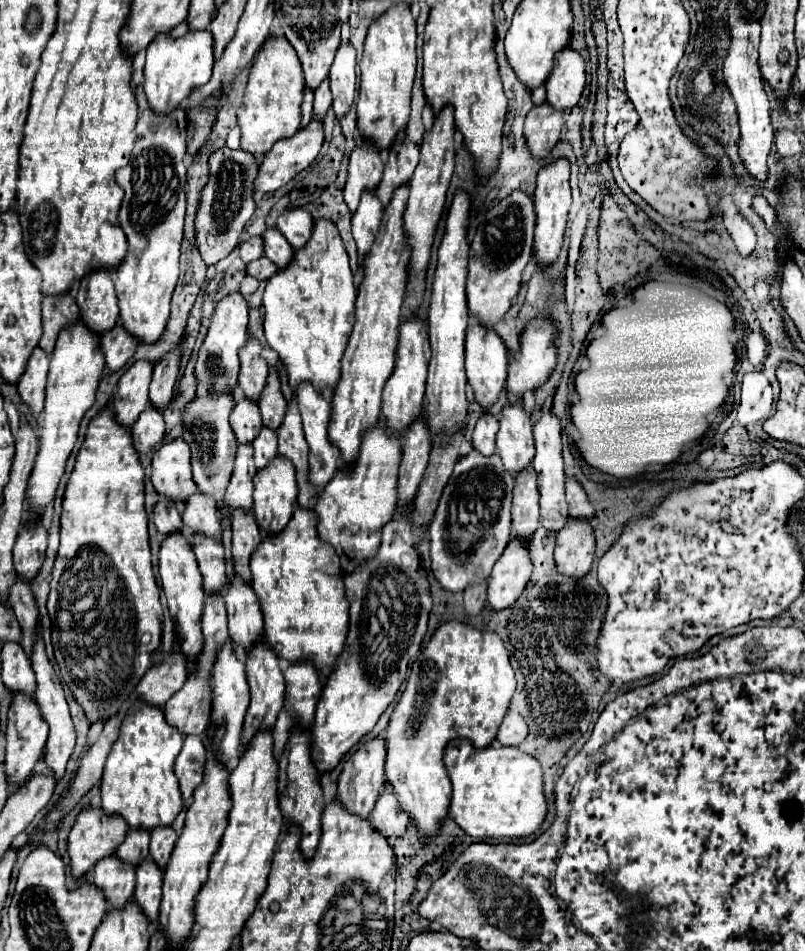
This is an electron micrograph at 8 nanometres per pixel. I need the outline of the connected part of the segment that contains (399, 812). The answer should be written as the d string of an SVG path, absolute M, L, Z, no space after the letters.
M384 782L384 790L378 796L378 802L372 810L372 826L378 828L384 836L402 836L408 826L408 814L398 806L398 798L394 796L394 786L390 782Z

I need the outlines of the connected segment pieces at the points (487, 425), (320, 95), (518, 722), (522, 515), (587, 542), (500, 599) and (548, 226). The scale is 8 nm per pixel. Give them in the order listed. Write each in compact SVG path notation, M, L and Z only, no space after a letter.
M484 412L474 428L472 440L474 440L474 448L480 454L494 454L496 452L496 432L498 432L498 418L490 412Z
M326 78L326 82L322 82L322 86L318 86L318 90L314 92L314 114L320 118L320 120L324 120L324 116L326 116L326 110L328 110L328 106L332 104L332 94L330 94L330 80Z
M508 710L508 714L504 716L500 728L498 728L498 742L502 746L518 746L518 742L522 742L528 734L528 728L526 728L526 722L524 718L518 714L518 712L512 712Z
M528 466L522 474L516 474L514 502L512 502L512 536L530 540L538 528L538 486L534 478L534 468Z
M566 522L566 526L556 536L554 558L558 570L568 576L584 576L594 560L596 536L590 522Z
M510 538L506 550L494 564L488 582L488 604L496 610L508 608L522 594L532 574L530 550L516 538Z
M558 158L552 164L540 168L538 178L536 178L536 192L534 192L534 206L536 206L536 230L534 230L534 254L538 264L548 264L552 262L562 246L562 236L564 236L564 226L566 226L566 214L572 204L570 196L570 162L566 158Z

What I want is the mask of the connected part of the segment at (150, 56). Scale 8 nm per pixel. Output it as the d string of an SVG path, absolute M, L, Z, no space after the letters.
M208 30L188 32L182 38L172 38L170 34L156 34L146 52L144 68L144 90L150 108L160 114L172 112L180 102L184 102L194 86L206 84L210 80L214 66L214 38Z

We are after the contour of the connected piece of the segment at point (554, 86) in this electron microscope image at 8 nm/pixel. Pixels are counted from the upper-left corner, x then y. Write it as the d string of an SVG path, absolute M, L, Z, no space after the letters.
M566 46L554 58L554 70L546 80L546 100L558 110L570 110L578 104L586 84L586 62L578 50Z

